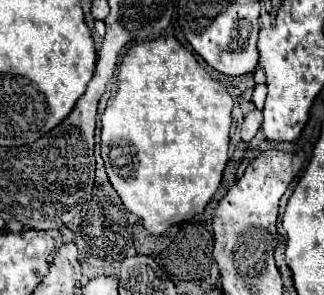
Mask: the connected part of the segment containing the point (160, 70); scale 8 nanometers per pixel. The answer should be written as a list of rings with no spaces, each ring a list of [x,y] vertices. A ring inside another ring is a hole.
[[[161,36],[133,46],[119,68],[119,88],[109,98],[101,116],[101,156],[107,176],[125,208],[143,220],[143,226],[159,236],[167,228],[201,214],[221,184],[223,168],[229,160],[229,126],[233,98],[227,88],[213,80],[197,58],[173,36]]]

